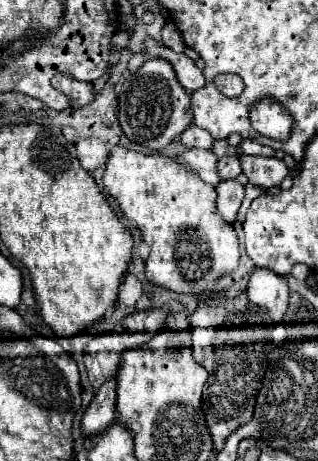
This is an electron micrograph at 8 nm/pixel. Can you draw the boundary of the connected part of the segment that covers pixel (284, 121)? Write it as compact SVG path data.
M263 99L257 107L253 107L251 123L261 135L281 141L288 139L293 127L291 116L285 115L285 109L271 99Z

